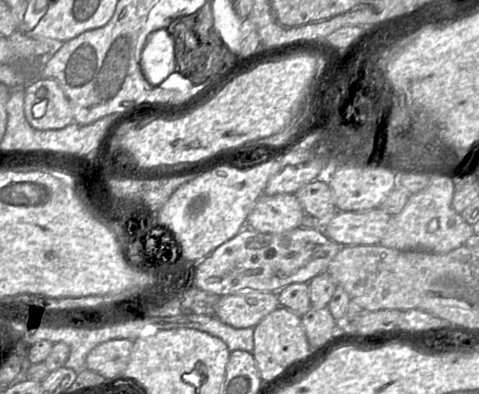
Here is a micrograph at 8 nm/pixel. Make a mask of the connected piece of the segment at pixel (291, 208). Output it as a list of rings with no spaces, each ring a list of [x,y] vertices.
[[[294,193],[262,195],[247,217],[247,223],[260,233],[282,233],[301,227],[304,210]]]

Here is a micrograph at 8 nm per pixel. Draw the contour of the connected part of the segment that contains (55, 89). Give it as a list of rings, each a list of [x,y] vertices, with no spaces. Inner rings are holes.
[[[35,79],[24,88],[24,114],[36,130],[58,130],[74,122],[70,103],[53,79]]]

